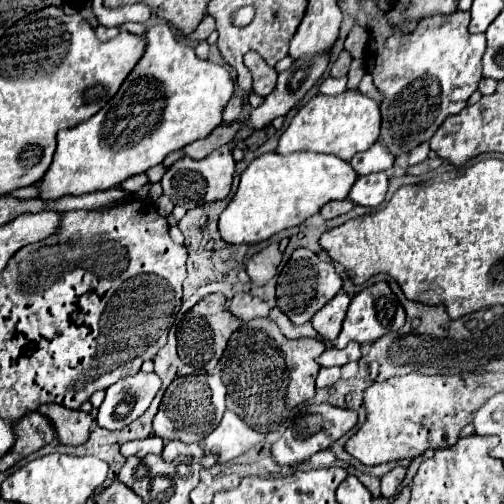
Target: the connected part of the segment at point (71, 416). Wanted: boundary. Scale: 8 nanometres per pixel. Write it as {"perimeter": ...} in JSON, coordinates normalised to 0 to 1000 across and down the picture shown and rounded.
{"perimeter":[[[85,802],[73,817],[101,833],[109,849],[109,869],[117,881],[165,881],[181,861],[185,829],[161,813],[137,813],[117,802]]]}

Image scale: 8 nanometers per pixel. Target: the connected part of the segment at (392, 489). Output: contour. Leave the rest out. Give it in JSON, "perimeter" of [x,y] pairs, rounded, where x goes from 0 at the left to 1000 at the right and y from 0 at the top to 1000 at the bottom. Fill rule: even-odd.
{"perimeter":[[[788,925],[788,929],[780,929],[776,937],[768,937],[768,940],[760,944],[760,952],[756,952],[756,980],[760,980],[764,988],[784,984],[784,976],[788,976],[792,960],[800,956],[800,948],[804,948],[804,929],[800,929],[800,925]]]}

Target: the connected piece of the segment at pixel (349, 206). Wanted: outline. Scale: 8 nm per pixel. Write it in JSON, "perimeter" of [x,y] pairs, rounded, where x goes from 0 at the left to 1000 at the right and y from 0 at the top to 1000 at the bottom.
{"perimeter":[[[677,397],[677,401],[649,401],[641,413],[637,413],[637,429],[641,433],[669,433],[677,425],[688,425],[692,417],[700,417],[700,401],[696,397]]]}

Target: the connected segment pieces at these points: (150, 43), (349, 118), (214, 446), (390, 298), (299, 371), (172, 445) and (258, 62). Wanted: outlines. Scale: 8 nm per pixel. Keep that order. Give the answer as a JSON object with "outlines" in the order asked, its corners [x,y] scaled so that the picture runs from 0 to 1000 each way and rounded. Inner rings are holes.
{"outlines":[[[[331,48],[308,52],[292,63],[288,75],[292,99],[264,143],[252,151],[236,183],[188,230],[113,266],[113,298],[105,321],[81,361],[69,361],[69,369],[77,373],[77,393],[85,401],[236,369],[244,357],[268,345],[288,345],[296,333],[319,325],[331,306],[415,270],[423,254],[438,246],[442,214],[462,190],[462,159],[454,139],[419,119],[391,115],[383,95],[343,75],[343,63]]],[[[685,179],[669,190],[621,190],[589,226],[577,234],[569,258],[554,274],[550,302],[581,306],[597,298],[621,298],[637,306],[665,306],[692,321],[708,302],[732,298],[752,274],[756,226],[752,206],[708,179]]],[[[446,813],[438,841],[407,869],[407,893],[427,901],[435,917],[442,921],[486,901],[494,889],[514,881],[522,869],[526,861],[494,849],[466,817]]],[[[744,560],[696,595],[688,627],[681,635],[677,663],[665,679],[665,690],[685,690],[692,679],[712,679],[712,683],[744,679],[756,667],[764,667],[768,659],[796,651],[800,643],[804,643],[804,611],[780,583],[780,575],[768,567],[768,560]]],[[[506,631],[502,659],[518,659],[518,667],[526,667],[526,675],[542,675],[542,683],[550,683],[550,690],[558,690],[558,706],[565,706],[565,730],[573,730],[573,762],[565,762],[565,810],[581,813],[597,798],[617,794],[625,786],[625,746],[633,738],[633,722],[625,718],[625,710],[637,706],[637,698],[645,694],[641,675],[629,675],[629,671],[569,675],[558,663],[554,647],[534,631]]],[[[347,873],[327,877],[327,889],[323,889],[323,913],[327,913],[327,917],[339,917],[339,913],[347,913],[347,909],[359,905],[359,901],[383,905],[383,901],[387,901],[387,885],[367,881],[367,877],[347,877]]],[[[510,103],[486,107],[486,131],[502,147],[502,187],[530,190],[550,167],[550,139],[534,131]]]]}

